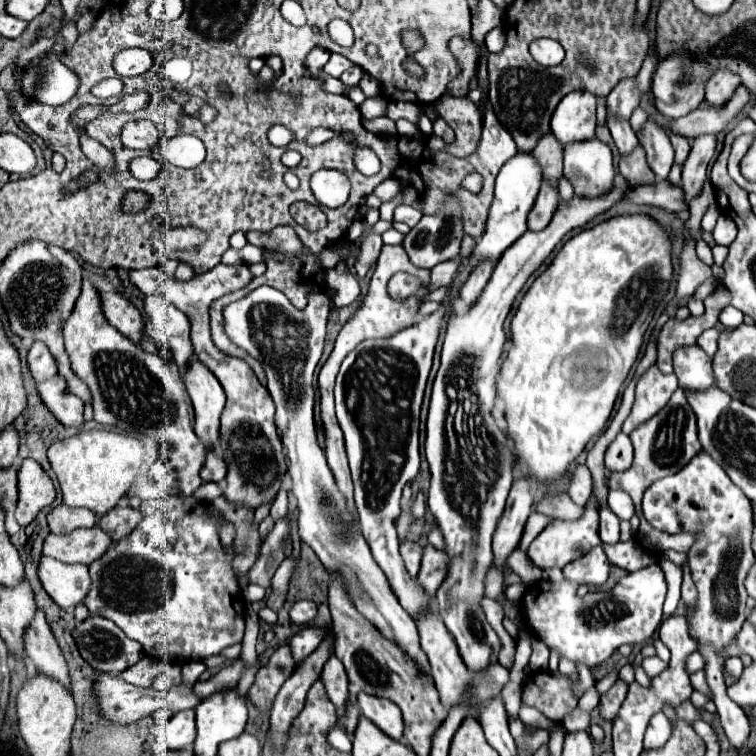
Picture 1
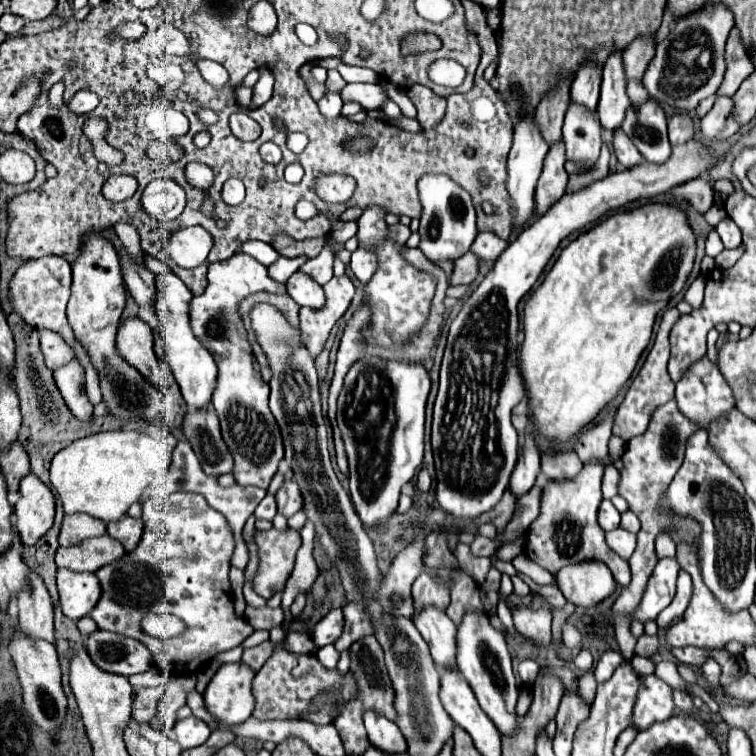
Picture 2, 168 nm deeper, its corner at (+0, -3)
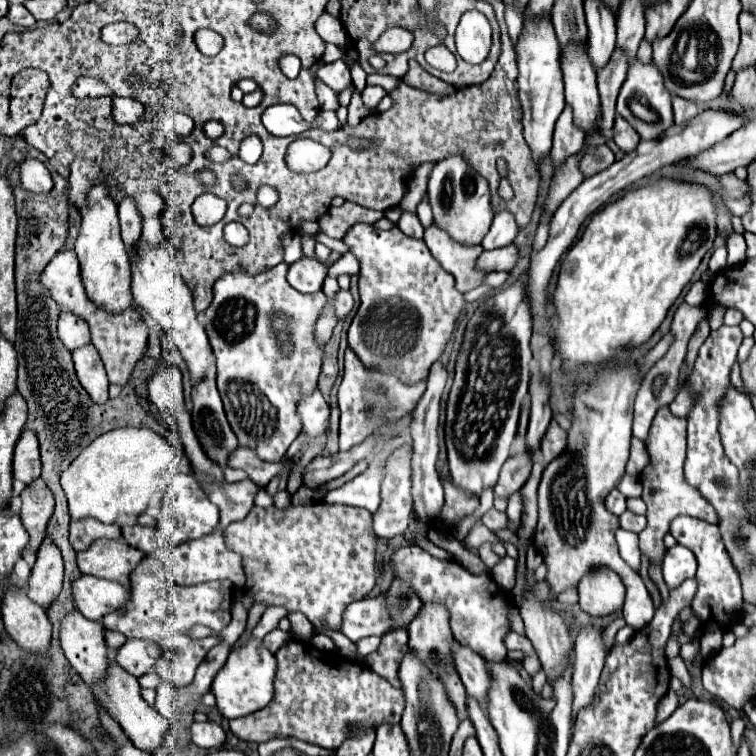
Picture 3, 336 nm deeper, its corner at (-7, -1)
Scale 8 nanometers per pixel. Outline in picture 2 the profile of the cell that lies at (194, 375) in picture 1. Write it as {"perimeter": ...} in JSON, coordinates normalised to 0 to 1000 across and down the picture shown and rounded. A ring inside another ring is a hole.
{"perimeter":[[[220,357],[217,362],[206,365],[204,410],[206,410],[212,437],[214,437],[222,481],[230,489],[233,505],[235,505],[235,511],[241,516],[241,524],[243,524],[249,540],[259,542],[259,540],[270,540],[270,537],[278,534],[280,519],[286,513],[288,489],[286,489],[286,479],[278,471],[278,466],[259,450],[259,444],[251,437],[251,415],[249,415],[251,394],[254,394],[251,384],[246,381],[246,376],[228,357]]]}

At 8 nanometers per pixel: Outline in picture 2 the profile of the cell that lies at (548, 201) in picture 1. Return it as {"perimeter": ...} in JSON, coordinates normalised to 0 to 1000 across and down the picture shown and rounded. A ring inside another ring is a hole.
{"perimeter":[[[743,188],[738,193],[728,193],[722,209],[720,209],[720,225],[714,230],[712,246],[709,246],[709,278],[712,283],[722,283],[725,275],[743,262],[749,243],[751,243],[751,230],[746,225],[749,214],[749,198]]]}

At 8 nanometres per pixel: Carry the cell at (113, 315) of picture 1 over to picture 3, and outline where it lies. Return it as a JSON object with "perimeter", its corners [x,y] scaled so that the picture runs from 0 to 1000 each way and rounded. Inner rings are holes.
{"perimeter":[[[213,476],[213,479],[205,484],[205,492],[202,492],[202,495],[197,497],[197,503],[194,503],[194,519],[197,519],[197,529],[200,529],[200,532],[208,537],[208,542],[213,545],[213,553],[218,556],[221,566],[224,566],[226,571],[231,571],[231,574],[239,579],[239,585],[242,585],[242,590],[245,590],[245,603],[253,608],[255,619],[263,622],[263,624],[274,624],[276,630],[292,632],[292,630],[295,630],[292,619],[284,616],[284,614],[279,614],[276,606],[271,606],[271,598],[266,598],[266,590],[261,587],[261,577],[255,577],[253,550],[250,550],[250,545],[247,545],[247,540],[245,540],[245,532],[242,532],[239,492],[237,492],[231,484],[224,484],[221,479]]]}

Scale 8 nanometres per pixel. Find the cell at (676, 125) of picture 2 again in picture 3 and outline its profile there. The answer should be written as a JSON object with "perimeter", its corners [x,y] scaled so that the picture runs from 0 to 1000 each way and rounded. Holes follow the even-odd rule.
{"perimeter":[[[890,130],[890,148],[893,148],[893,164],[906,164],[925,151],[925,143],[917,135]]]}

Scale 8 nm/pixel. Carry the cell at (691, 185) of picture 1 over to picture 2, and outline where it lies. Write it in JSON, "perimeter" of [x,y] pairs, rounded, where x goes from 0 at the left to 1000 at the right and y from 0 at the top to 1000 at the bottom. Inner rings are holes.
{"perimeter":[[[950,127],[942,146],[926,161],[929,180],[934,185],[955,185],[979,172],[971,156],[971,135],[966,127]]]}

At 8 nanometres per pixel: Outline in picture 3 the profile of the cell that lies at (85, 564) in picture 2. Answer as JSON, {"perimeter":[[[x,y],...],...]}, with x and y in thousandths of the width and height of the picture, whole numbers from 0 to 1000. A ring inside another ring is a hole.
{"perimeter":[[[131,712],[115,728],[102,730],[102,749],[110,759],[139,767],[152,767],[163,775],[171,772],[171,757],[184,746],[189,730],[168,722],[165,714]]]}

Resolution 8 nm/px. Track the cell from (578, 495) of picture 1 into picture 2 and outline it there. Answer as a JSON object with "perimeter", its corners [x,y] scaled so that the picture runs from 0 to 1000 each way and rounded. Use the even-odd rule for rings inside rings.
{"perimeter":[[[757,595],[720,598],[716,601],[716,624],[708,640],[714,640],[718,646],[725,635],[759,632],[767,624],[767,619],[770,619],[770,611]]]}

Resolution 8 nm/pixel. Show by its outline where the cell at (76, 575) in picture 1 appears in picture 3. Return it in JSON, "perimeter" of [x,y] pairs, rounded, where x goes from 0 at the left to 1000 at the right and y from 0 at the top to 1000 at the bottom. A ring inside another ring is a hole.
{"perimeter":[[[112,759],[97,767],[94,778],[99,804],[118,820],[134,820],[139,812],[160,804],[171,788],[165,775]]]}

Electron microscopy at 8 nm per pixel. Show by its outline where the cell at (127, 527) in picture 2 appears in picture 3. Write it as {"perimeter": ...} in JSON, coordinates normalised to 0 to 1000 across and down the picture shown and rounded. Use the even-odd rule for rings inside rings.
{"perimeter":[[[176,693],[176,696],[163,696],[160,698],[163,712],[171,722],[200,733],[202,728],[208,728],[208,714],[205,714],[205,698],[202,696],[187,696],[187,693]]]}

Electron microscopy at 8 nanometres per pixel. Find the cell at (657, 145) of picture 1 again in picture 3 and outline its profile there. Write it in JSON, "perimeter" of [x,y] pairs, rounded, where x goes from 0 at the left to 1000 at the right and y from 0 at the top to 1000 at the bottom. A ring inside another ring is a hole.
{"perimeter":[[[840,79],[832,87],[832,101],[821,116],[821,127],[816,130],[816,148],[840,169],[848,185],[866,185],[882,169],[890,167],[890,146],[888,146],[888,127],[880,122],[874,98],[864,85],[848,85]]]}

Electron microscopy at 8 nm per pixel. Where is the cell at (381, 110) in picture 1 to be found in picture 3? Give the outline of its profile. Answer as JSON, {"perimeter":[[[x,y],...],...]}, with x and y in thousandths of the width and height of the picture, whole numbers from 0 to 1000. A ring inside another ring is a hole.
{"perimeter":[[[467,82],[467,85],[464,85],[464,103],[467,103],[467,111],[470,111],[472,122],[478,124],[478,122],[483,119],[483,114],[485,114],[485,108],[483,108],[485,98],[475,90],[475,85],[472,85],[472,82]]]}

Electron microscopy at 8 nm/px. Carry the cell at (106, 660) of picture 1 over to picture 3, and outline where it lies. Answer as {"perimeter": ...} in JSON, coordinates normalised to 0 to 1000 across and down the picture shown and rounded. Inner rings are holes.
{"perimeter":[[[171,844],[152,865],[152,876],[176,894],[194,892],[208,870],[213,868],[213,857],[205,849],[189,844]]]}

